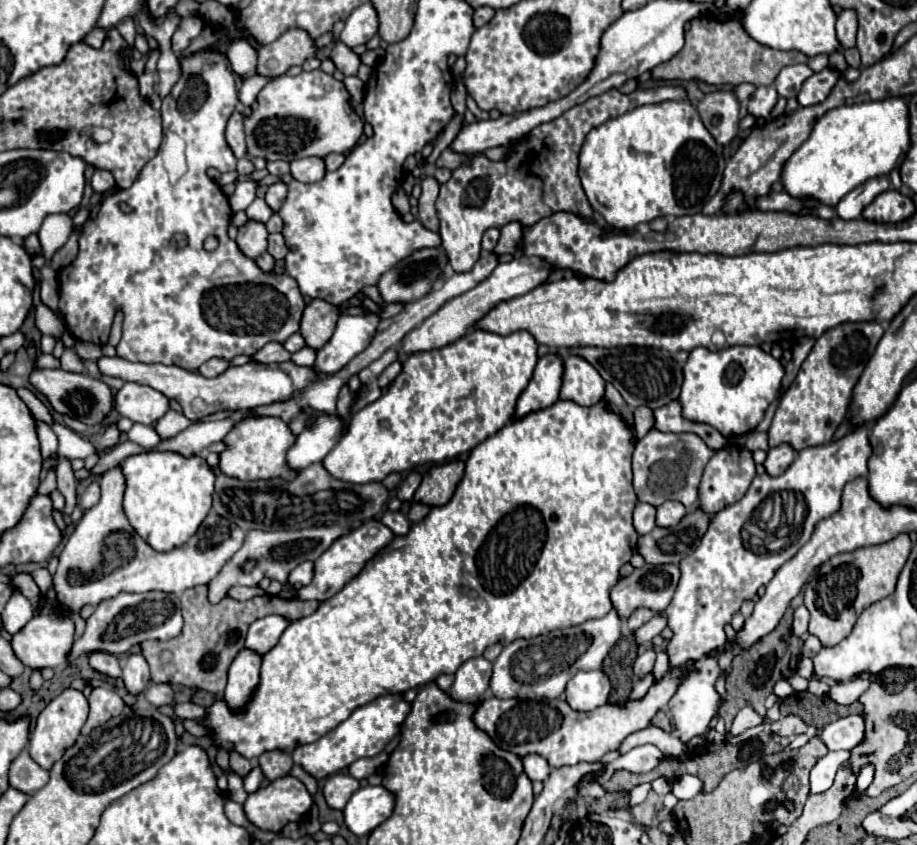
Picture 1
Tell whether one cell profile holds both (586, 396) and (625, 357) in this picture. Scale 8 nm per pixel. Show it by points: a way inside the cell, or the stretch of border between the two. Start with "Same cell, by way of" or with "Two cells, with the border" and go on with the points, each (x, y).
Two cells, with the border (568, 353), (585, 358), (587, 362), (590, 362), (597, 369), (597, 372), (606, 383)

